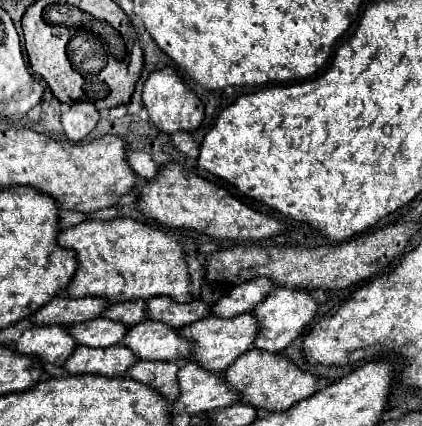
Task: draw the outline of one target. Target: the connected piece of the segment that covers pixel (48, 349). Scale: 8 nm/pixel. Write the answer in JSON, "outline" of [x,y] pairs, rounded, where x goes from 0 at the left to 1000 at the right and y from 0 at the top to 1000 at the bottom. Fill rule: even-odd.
{"outline":[[[76,758],[38,800],[38,824],[85,833],[104,857],[152,857],[175,819],[180,800],[156,763]]]}

